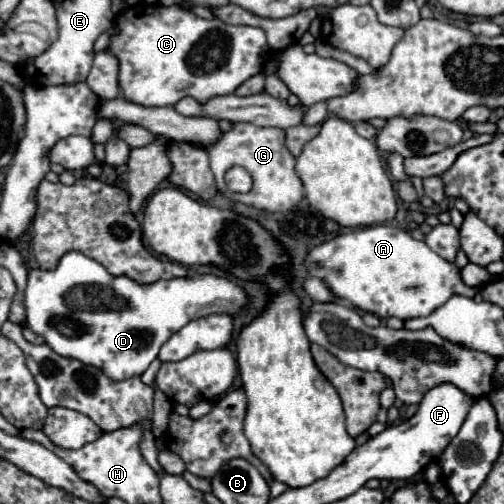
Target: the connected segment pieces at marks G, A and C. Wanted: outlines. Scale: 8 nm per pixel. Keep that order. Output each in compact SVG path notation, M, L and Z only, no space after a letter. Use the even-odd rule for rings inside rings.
M233 124L233 130L225 132L217 144L209 146L211 170L215 174L217 190L233 202L243 202L247 206L265 210L265 212L287 212L303 198L303 184L295 174L295 158L285 148L285 134L281 128L259 128L255 124ZM243 166L253 176L253 190L247 194L233 194L227 190L223 176L229 168Z
M367 226L361 230L353 230L349 234L335 236L329 242L323 242L305 256L305 268L309 276L321 278L335 298L349 300L355 308L367 310L377 314L379 318L391 318L397 316L401 320L417 318L417 316L429 316L435 308L445 304L451 294L467 296L467 286L455 278L455 264L449 260L443 260L439 254L435 254L425 242L411 238L405 230L397 226Z
M137 4L145 8L125 8L117 16L117 30L111 36L111 44L107 48L119 60L119 88L127 100L139 106L173 106L183 96L193 96L199 102L207 102L213 96L233 94L237 86L241 86L251 76L263 72L263 64L267 64L267 42L265 32L253 26L231 26L223 20L205 20L195 16L189 8L181 4L161 6L153 4Z

